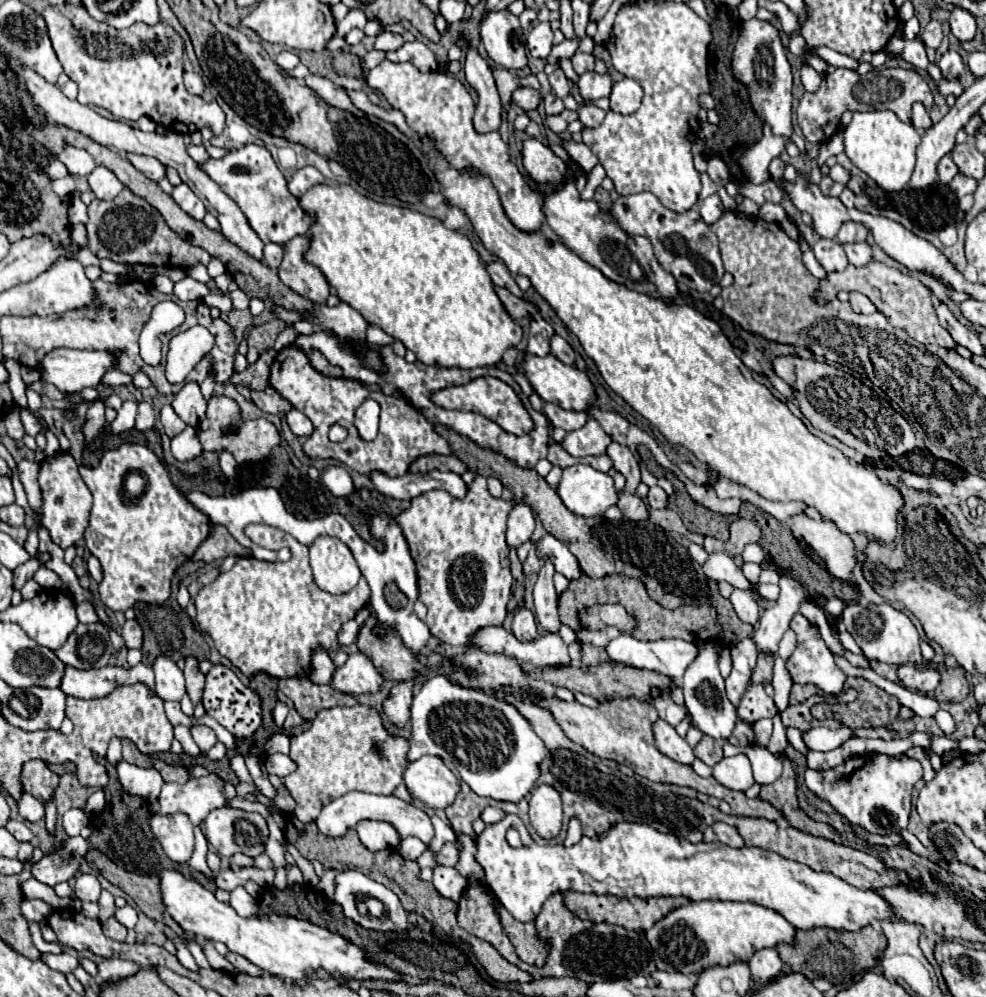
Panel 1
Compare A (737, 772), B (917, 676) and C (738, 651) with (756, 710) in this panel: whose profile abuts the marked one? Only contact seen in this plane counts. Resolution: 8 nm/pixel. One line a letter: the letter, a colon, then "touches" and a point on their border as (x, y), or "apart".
A: apart
B: apart
C: touches (743, 694)

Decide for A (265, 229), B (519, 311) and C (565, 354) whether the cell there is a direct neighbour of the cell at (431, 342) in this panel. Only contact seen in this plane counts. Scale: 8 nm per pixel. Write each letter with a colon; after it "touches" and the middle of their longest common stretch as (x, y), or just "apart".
A: touches (307, 215)
B: touches (503, 306)
C: apart

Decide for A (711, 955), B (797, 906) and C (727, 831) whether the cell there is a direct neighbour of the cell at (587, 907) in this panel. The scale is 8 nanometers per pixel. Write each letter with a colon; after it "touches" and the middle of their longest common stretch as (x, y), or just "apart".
A: touches (665, 914)
B: touches (626, 897)
C: apart

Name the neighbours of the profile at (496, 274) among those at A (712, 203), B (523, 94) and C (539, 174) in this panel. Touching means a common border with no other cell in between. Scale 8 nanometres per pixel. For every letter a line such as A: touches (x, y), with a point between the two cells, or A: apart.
A: apart
B: apart
C: apart

